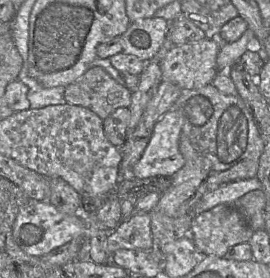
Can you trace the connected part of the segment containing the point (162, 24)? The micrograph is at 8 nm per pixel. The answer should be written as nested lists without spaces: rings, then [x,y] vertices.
[[[162,17],[139,19],[121,35],[123,52],[148,62],[161,48],[168,31],[169,22]]]

